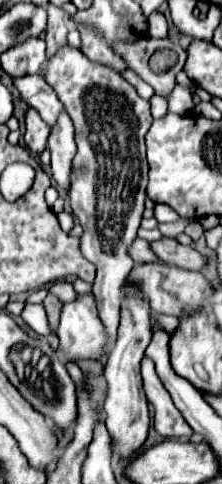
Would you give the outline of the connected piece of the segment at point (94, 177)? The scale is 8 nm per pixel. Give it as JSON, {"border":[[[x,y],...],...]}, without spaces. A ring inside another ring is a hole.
{"border":[[[69,45],[57,49],[57,53],[47,59],[45,81],[55,89],[75,125],[75,141],[79,151],[73,157],[67,197],[73,215],[83,227],[79,249],[97,269],[93,293],[99,305],[101,321],[105,323],[109,335],[111,349],[117,335],[121,285],[135,265],[129,259],[127,249],[137,237],[145,209],[143,203],[147,199],[145,133],[153,123],[151,105],[137,95],[133,85],[129,85],[121,73],[89,61],[79,49]],[[87,97],[91,97],[91,103]]]}

